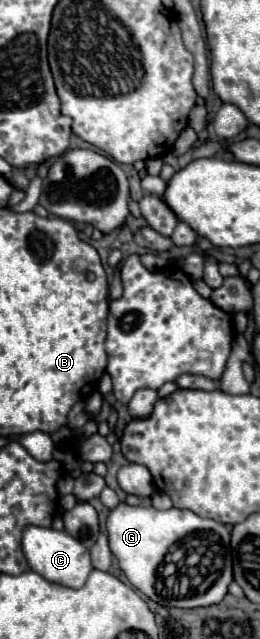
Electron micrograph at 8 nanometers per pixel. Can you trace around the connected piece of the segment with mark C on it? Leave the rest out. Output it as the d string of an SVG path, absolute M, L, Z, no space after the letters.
M29 525L23 531L23 553L25 553L33 571L43 575L51 583L59 583L59 585L65 585L65 587L71 587L71 589L81 589L85 585L89 573L93 571L89 549L83 547L67 531Z

